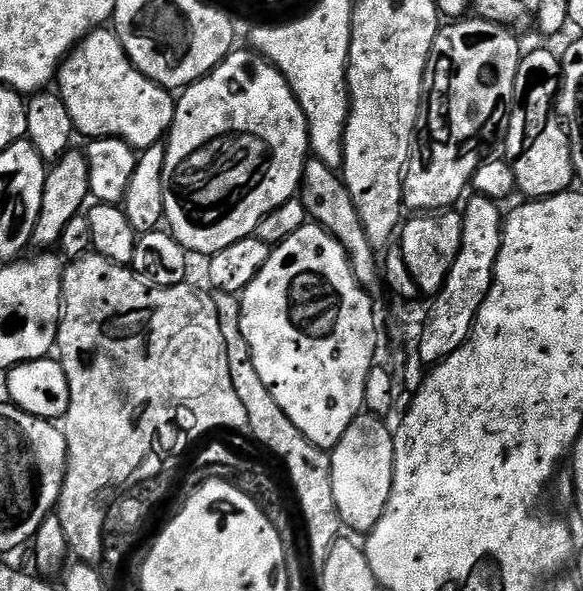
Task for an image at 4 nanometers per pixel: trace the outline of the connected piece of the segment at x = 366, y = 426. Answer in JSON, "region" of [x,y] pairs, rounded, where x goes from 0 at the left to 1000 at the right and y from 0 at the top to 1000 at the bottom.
{"region":[[[619,699],[612,709],[600,712],[600,726],[587,738],[587,746],[568,763],[569,819],[573,821],[573,854],[580,854],[585,887],[604,898],[630,902],[648,888],[655,868],[662,861],[662,848],[669,848],[669,827],[676,821],[676,746],[674,724],[664,723],[660,711],[648,702]]]}

